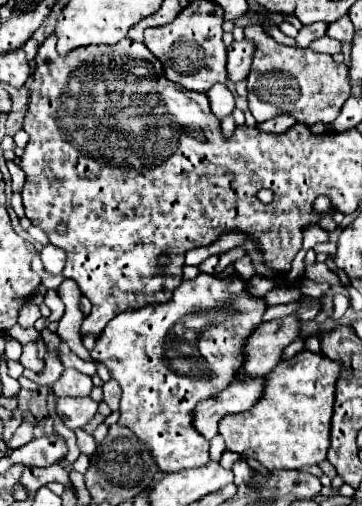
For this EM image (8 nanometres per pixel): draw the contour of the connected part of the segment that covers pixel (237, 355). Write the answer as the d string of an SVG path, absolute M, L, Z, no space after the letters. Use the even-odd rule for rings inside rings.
M199 274L195 280L183 280L169 302L125 310L115 316L89 352L95 362L107 366L111 378L123 388L119 424L131 428L151 448L163 472L197 468L209 462L209 442L193 428L191 412L197 402L217 396L233 382L243 364L243 344L263 318L261 300L249 296L243 286L245 282L235 276L219 280ZM195 312L213 316L209 324L213 328L205 326L197 332L195 348L177 350L171 342L171 330L185 314Z

